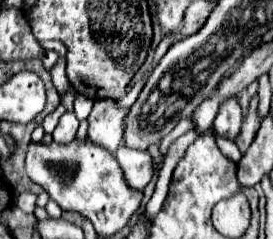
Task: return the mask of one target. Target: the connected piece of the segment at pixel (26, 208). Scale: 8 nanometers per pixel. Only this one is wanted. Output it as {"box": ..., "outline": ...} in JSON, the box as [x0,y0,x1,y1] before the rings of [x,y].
{"box":[16,191,37,214],"outline":[[[24,191],[19,194],[16,206],[25,213],[31,214],[34,212],[37,197],[36,194],[33,194],[30,191]]]}

